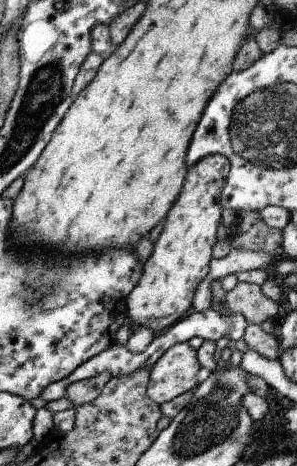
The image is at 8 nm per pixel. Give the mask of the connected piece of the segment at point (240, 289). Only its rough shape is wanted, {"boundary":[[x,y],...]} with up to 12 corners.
{"boundary":[[238,281],[224,306],[260,325],[278,314],[261,285]]}

